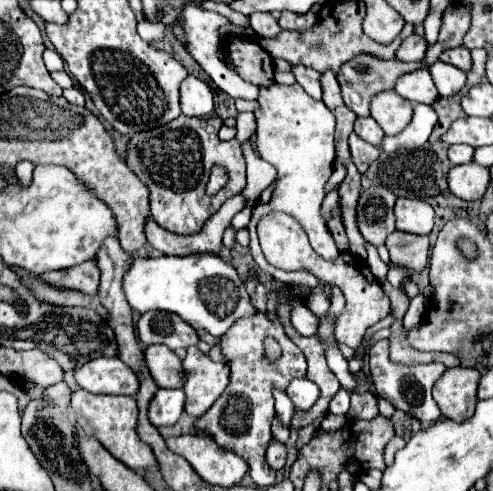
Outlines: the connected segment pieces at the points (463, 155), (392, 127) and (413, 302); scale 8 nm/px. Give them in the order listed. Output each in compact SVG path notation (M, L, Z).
M454 144L448 148L448 160L452 166L456 164L466 164L472 160L472 154L474 154L474 148L468 146L468 144Z
M394 90L378 92L370 104L370 116L380 124L386 136L400 134L412 118L412 102L398 96Z
M422 294L412 298L410 300L410 306L403 317L403 321L405 321L404 327L410 329L418 325L427 313L427 306L429 308L430 300Z

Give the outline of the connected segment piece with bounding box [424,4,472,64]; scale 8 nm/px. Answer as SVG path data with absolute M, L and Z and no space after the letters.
M464 4L448 6L442 16L442 28L440 28L438 42L428 48L424 62L432 64L438 60L440 52L462 46L464 34L470 30L470 24L472 24L472 14L470 14L468 6L464 6Z

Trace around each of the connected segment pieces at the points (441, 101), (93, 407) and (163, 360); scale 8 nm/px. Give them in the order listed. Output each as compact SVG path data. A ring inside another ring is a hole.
M458 92L458 94L450 96L450 98L438 98L438 100L432 104L432 106L436 108L438 116L440 116L440 118L438 118L438 124L436 124L434 132L432 132L432 138L434 138L434 140L438 140L438 138L450 128L450 124L452 124L454 120L466 116L464 110L460 108L460 100L462 100L462 94Z
M78 388L72 392L70 408L76 414L76 424L88 434L100 440L100 444L122 464L126 464L132 470L148 470L148 468L158 468L156 456L152 448L140 440L136 432L136 422L138 422L138 408L136 400L132 396L110 396L110 394L90 394Z
M162 344L148 346L144 352L146 366L160 388L182 388L184 386L184 370L182 360Z

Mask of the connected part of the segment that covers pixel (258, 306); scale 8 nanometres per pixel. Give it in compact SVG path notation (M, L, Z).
M258 283L255 289L255 294L250 298L250 303L254 306L254 308L258 311L266 310L266 288L262 283Z

